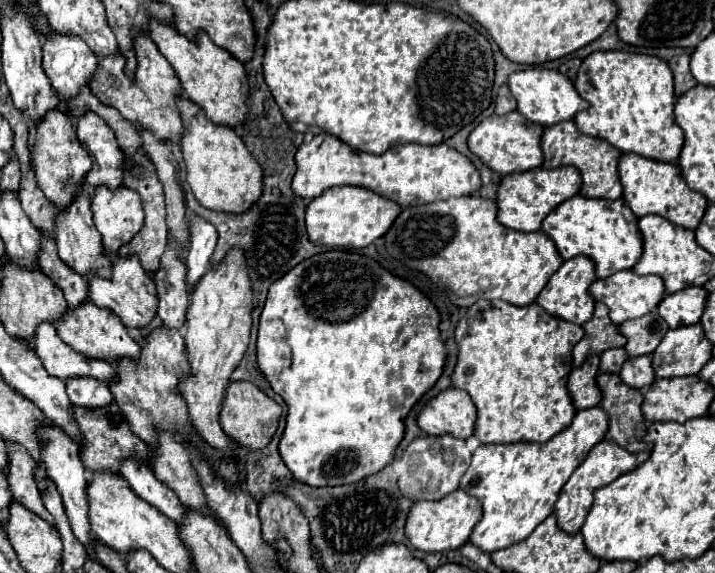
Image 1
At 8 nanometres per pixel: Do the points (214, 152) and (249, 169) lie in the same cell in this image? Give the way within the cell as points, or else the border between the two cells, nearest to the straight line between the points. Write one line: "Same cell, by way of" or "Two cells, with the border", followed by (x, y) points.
Same cell, by way of (231, 159)

